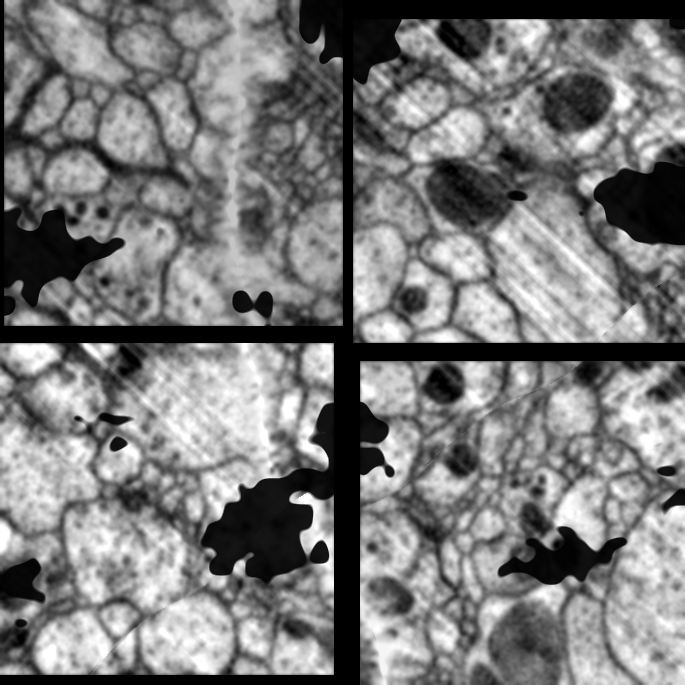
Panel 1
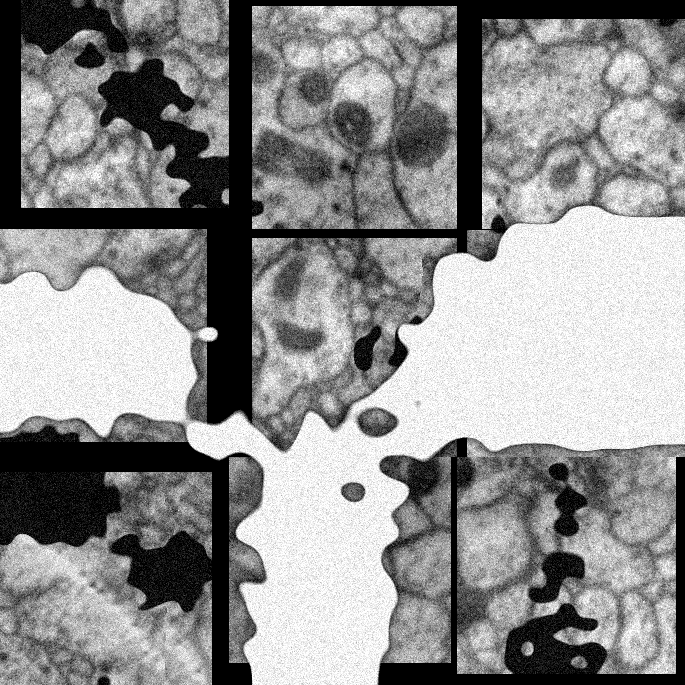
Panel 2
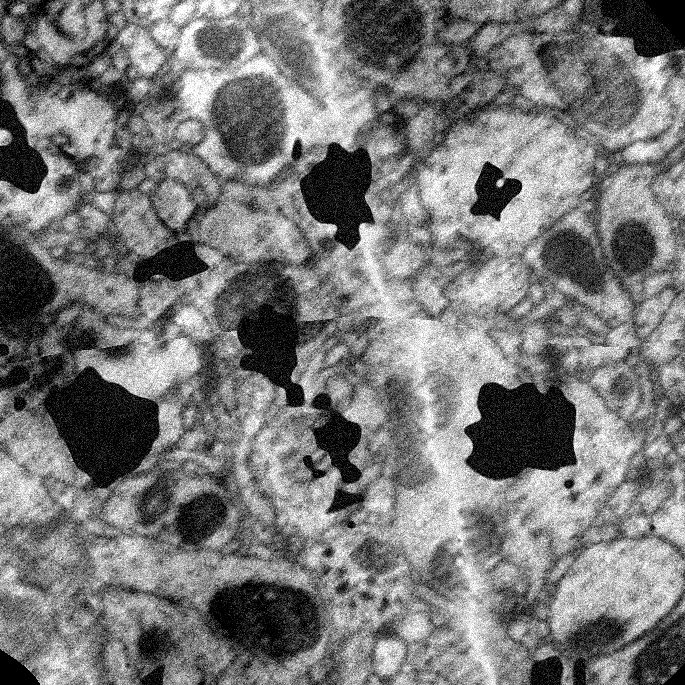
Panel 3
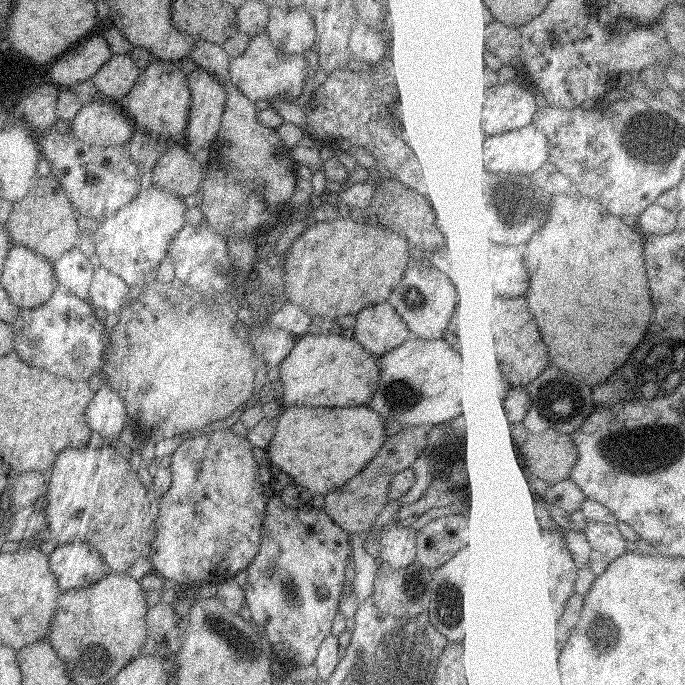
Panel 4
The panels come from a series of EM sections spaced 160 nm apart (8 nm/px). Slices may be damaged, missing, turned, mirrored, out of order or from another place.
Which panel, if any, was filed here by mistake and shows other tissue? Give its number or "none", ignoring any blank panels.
3

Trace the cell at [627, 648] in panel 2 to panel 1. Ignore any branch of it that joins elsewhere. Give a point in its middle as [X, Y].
[169, 99]

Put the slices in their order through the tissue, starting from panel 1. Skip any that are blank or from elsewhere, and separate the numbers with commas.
1, 4, 2

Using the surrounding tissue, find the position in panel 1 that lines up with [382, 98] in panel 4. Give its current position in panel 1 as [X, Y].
[366, 101]

